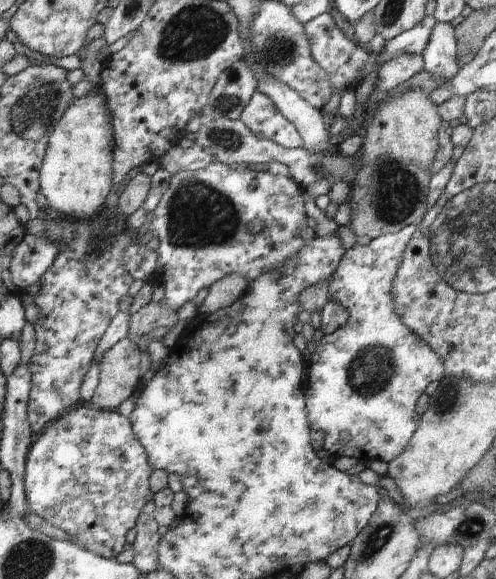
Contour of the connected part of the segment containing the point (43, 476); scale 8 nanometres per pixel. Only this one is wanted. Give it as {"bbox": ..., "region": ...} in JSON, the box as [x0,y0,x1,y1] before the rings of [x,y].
{"bbox":[26,403,156,561],"region":[[[82,403],[76,409],[68,409],[60,421],[48,425],[42,437],[34,441],[28,455],[26,475],[28,509],[32,515],[66,531],[70,541],[82,549],[116,561],[116,557],[124,553],[128,531],[136,529],[140,513],[144,513],[148,501],[154,501],[156,497],[150,489],[152,471],[154,469],[148,461],[148,451],[140,439],[136,439],[136,431],[128,417],[120,415],[118,411],[102,411],[94,405]]]}

